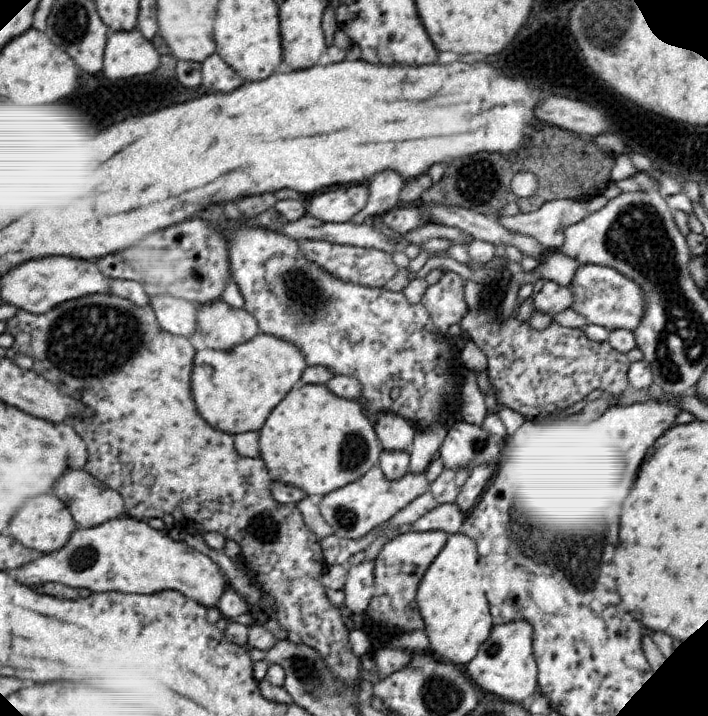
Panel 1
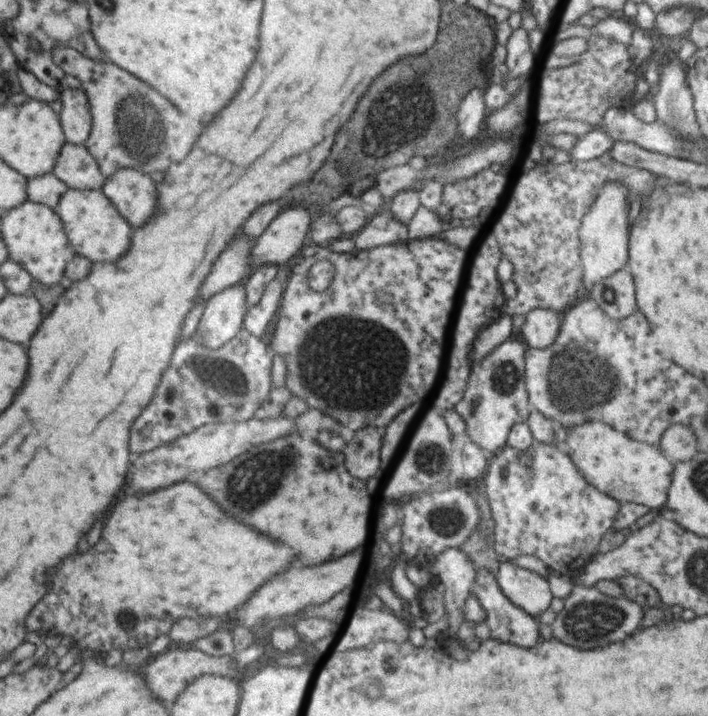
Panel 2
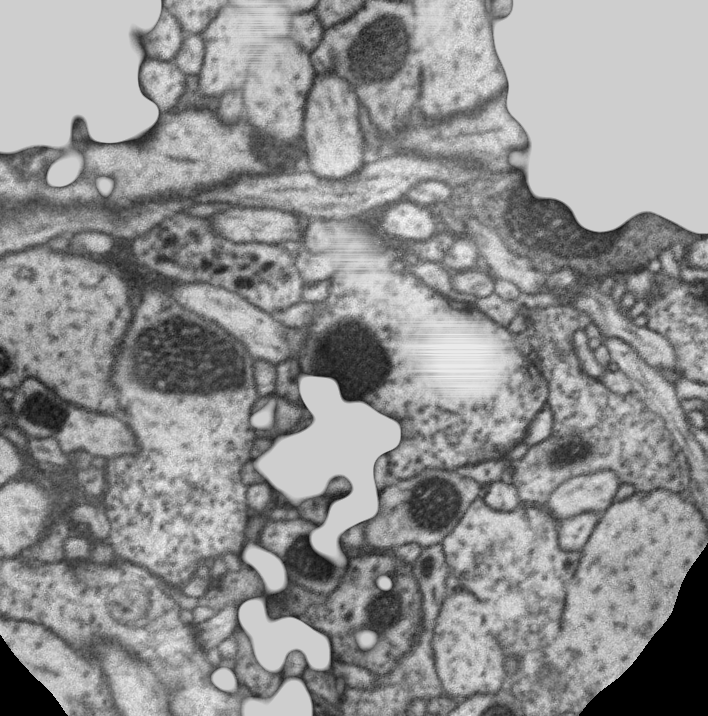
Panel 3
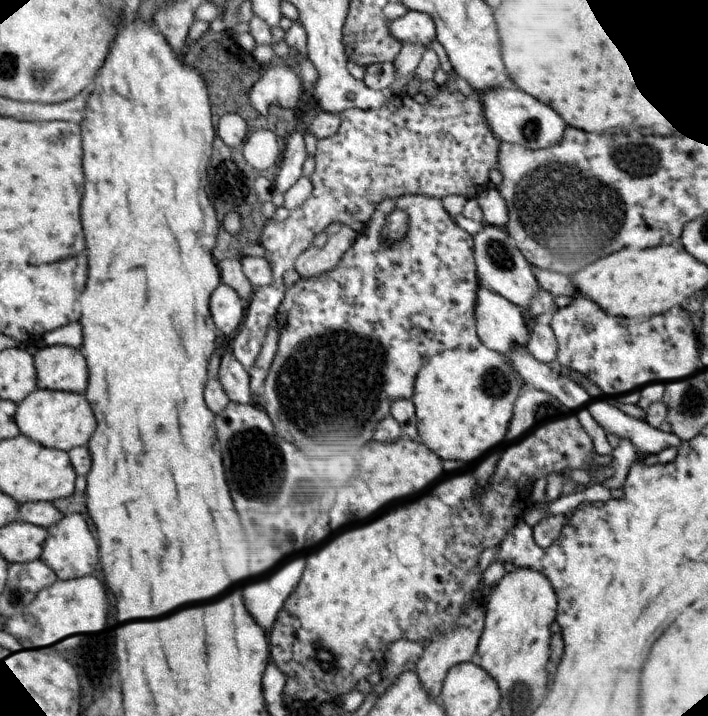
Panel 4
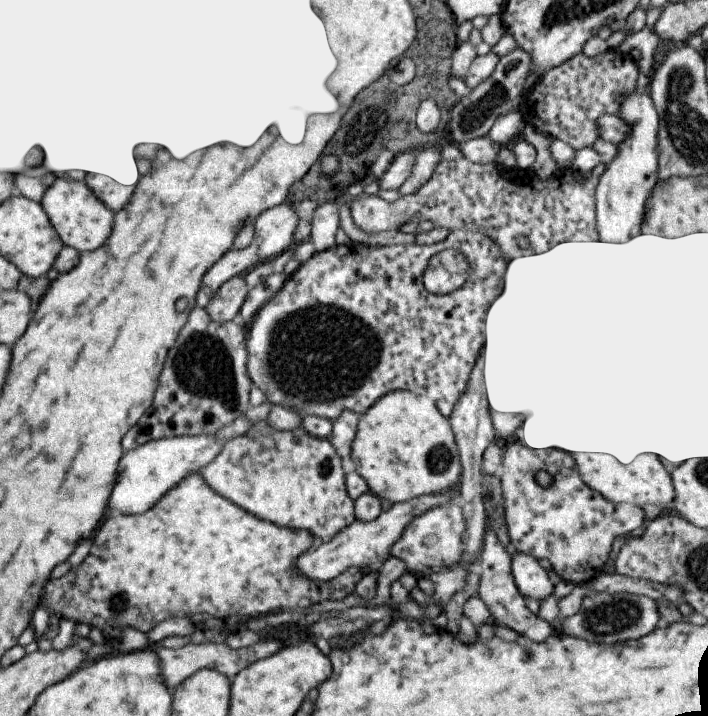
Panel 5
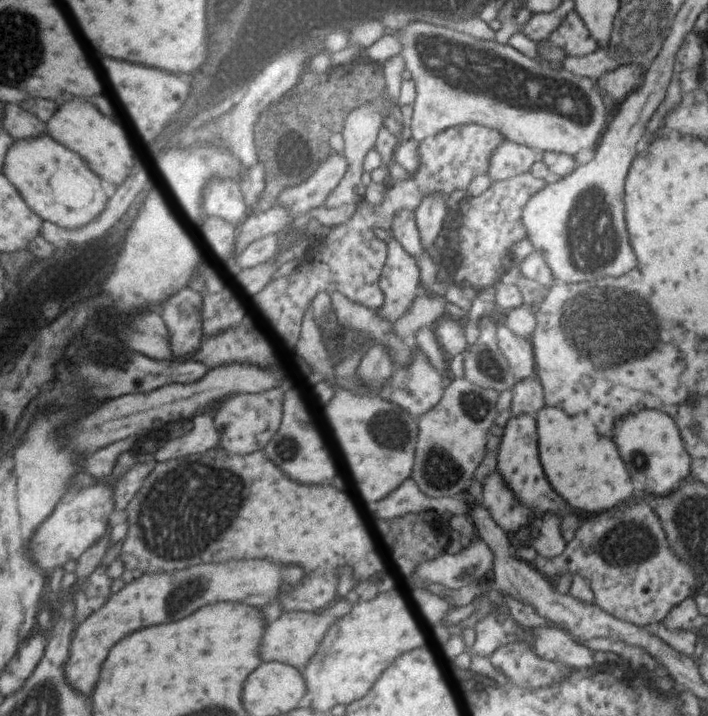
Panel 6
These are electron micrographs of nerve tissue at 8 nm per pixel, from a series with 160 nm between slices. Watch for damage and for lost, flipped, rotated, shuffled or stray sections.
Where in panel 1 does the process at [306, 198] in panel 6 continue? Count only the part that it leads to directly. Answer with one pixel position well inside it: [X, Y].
[545, 225]

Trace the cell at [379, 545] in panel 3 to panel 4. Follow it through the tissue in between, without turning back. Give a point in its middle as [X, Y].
[501, 268]

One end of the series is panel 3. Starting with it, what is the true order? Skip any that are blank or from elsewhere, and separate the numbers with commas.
3, 2, 5, 4, 1, 6

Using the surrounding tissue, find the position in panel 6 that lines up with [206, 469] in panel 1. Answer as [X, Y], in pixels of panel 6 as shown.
[346, 531]

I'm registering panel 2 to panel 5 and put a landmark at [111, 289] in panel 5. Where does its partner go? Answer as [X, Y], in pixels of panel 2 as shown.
[118, 291]

